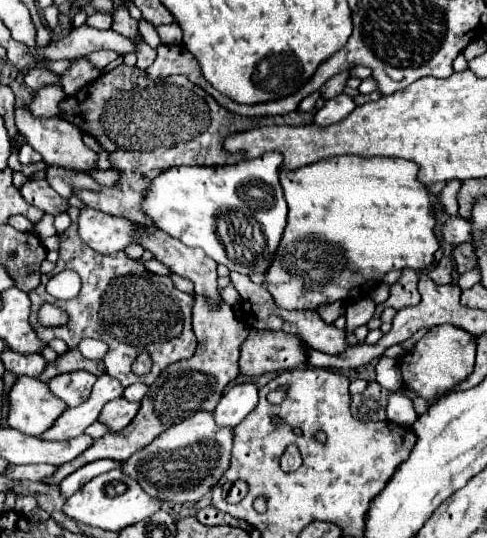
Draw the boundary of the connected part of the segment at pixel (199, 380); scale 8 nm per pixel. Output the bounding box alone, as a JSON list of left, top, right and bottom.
[45,293,249,485]

